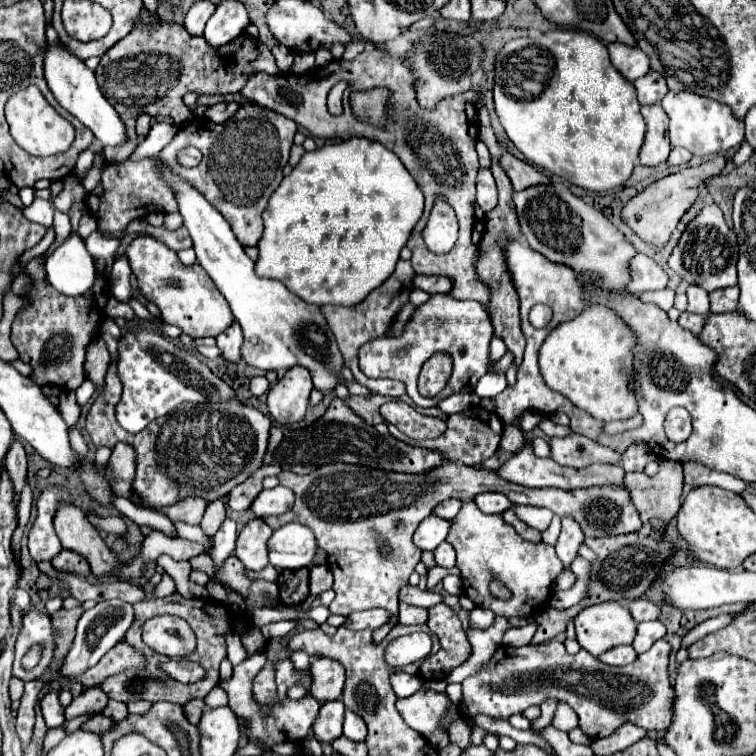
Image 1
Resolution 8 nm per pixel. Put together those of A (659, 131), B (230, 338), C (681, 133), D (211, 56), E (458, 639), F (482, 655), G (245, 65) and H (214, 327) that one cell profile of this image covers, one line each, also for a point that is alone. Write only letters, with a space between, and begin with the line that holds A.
A
B
C
D G
E
F
H

